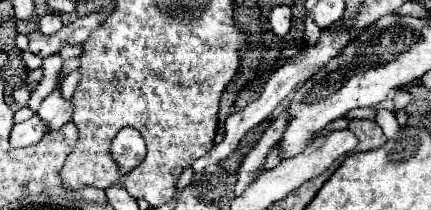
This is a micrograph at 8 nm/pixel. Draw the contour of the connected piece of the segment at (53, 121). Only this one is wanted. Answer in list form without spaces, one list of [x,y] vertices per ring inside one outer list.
[[[53,89],[41,103],[37,115],[43,121],[49,121],[51,129],[59,129],[67,121],[73,119],[73,103],[71,99],[65,99],[61,89]]]

